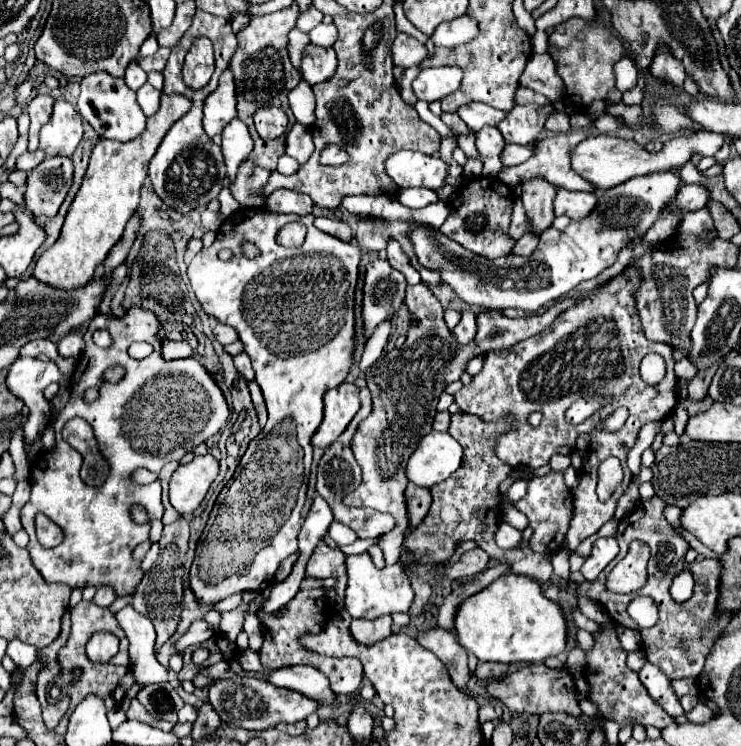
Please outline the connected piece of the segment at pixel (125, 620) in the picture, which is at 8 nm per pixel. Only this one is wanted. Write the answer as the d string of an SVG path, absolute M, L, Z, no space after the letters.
M125 605L121 611L115 613L115 617L129 639L131 667L137 685L167 682L168 671L157 661L153 653L155 645L153 623L149 623L149 619L145 619L141 613L133 611L131 605Z

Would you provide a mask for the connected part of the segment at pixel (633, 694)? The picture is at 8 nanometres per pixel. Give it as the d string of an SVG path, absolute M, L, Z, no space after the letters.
M605 623L603 633L595 635L595 641L597 645L587 653L587 665L583 675L591 683L589 699L593 699L599 705L599 713L603 717L615 719L621 727L627 723L627 719L633 719L641 725L653 725L657 729L671 725L675 719L669 713L665 713L665 709L655 699L651 699L651 695L647 695L647 689L639 681L639 675L625 667L625 651L615 635L613 623Z

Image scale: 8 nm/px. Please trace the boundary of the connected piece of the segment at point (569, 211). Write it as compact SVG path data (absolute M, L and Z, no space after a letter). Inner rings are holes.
M557 189L555 195L555 215L569 215L573 221L581 221L591 215L597 207L597 197L593 193L577 193L567 189Z

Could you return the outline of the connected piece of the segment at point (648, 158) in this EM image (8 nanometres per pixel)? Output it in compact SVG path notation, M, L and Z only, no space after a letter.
M695 133L691 137L677 137L671 139L669 143L663 145L663 149L659 153L649 153L645 151L639 143L635 141L625 141L619 137L611 137L611 135L591 135L585 141L581 141L575 149L571 149L571 165L573 169L587 179L589 183L597 185L597 189L607 191L619 183L625 183L637 175L649 175L655 171L667 171L671 167L681 167L685 165L693 153L701 153L701 155L715 155L721 145L725 141L725 135L717 135L717 133Z

